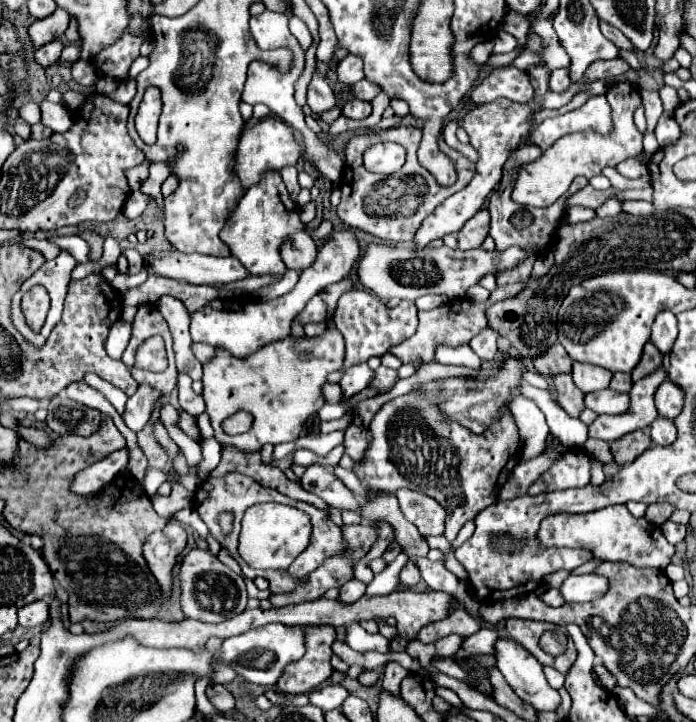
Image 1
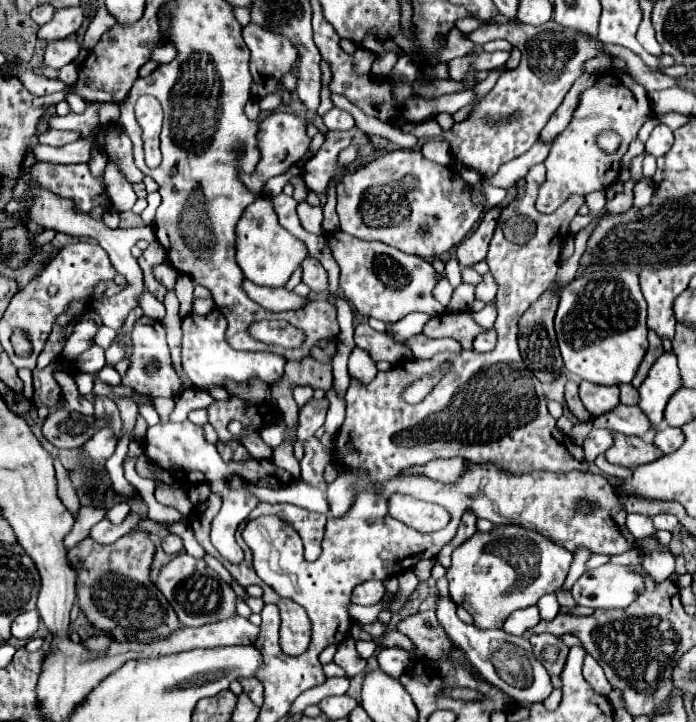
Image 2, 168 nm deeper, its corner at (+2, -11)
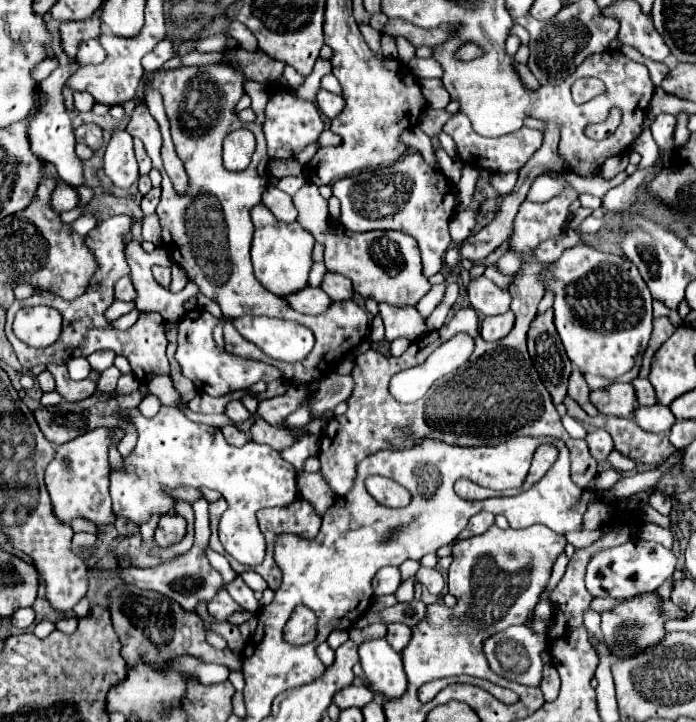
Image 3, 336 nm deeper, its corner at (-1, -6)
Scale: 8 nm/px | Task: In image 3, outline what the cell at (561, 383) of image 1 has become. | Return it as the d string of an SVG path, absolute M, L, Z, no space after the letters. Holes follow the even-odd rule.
M574 370L572 376L570 376L570 384L568 384L568 396L572 396L572 398L582 406L582 410L584 410L588 416L596 416L598 410L590 404L588 394L590 394L590 388L588 388L588 384L584 382L584 376L580 374L580 370Z

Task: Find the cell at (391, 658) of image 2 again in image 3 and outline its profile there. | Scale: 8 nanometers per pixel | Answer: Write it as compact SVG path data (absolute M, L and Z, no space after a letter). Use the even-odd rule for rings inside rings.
M396 622L396 624L390 624L390 626L388 626L386 640L388 640L388 644L392 646L392 650L396 650L398 654L402 654L404 646L408 646L410 638L412 638L412 630L408 630L406 624L398 624L398 622Z

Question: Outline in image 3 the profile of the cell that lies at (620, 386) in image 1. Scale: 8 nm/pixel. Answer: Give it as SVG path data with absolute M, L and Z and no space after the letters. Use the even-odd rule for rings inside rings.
M634 378L632 386L636 390L636 400L638 400L640 406L652 406L652 404L656 404L656 394L654 394L654 388L652 388L652 384L648 380Z

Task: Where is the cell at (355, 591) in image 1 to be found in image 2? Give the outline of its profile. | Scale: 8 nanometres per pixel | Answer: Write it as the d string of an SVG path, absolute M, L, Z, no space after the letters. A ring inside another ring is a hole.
M365 581L355 587L353 591L353 603L357 605L375 605L383 599L385 585L383 581Z

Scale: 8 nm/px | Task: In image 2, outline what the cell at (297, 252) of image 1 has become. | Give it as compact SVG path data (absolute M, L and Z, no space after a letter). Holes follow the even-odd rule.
M307 257L303 263L303 283L313 291L313 293L329 293L329 279L327 271L315 257Z

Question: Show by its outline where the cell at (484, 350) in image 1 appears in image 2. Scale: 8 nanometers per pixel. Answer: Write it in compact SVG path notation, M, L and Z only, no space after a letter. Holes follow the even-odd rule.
M495 329L483 331L483 333L479 333L479 335L473 339L473 349L479 351L479 353L493 351L495 345L497 345L497 333L495 333Z

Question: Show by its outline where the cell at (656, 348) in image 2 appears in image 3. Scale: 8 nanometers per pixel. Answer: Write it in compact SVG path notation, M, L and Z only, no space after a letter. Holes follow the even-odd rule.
M666 316L662 318L654 318L654 332L650 338L650 346L644 352L644 360L642 360L642 368L640 368L640 378L646 378L650 372L650 360L654 358L656 350L662 346L662 342L674 332L674 326L670 324L670 320Z

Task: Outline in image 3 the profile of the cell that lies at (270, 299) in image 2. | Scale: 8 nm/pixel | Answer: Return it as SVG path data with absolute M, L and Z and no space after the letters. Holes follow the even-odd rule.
M306 286L306 290L298 290L296 294L288 294L288 298L284 300L296 312L302 312L302 314L322 314L332 304L326 292L322 292L320 288L310 288L310 286Z

